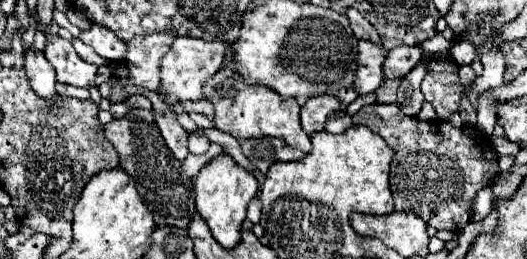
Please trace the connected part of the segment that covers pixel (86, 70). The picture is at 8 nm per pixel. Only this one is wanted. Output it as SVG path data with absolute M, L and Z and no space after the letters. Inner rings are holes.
M52 35L44 49L46 59L58 73L58 81L74 87L92 87L98 67L86 63L72 47L70 41Z

